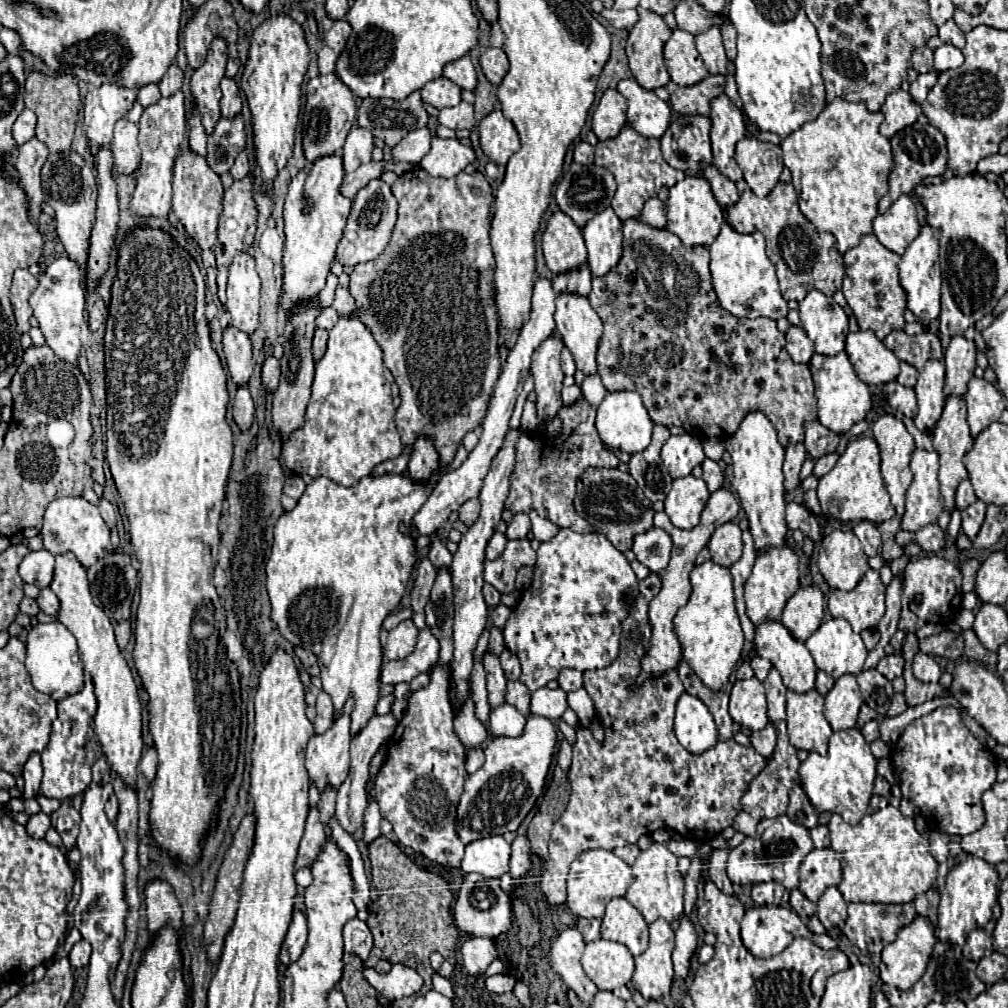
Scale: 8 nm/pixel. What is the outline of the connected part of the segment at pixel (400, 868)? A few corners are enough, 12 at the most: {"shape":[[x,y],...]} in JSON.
{"shape":[[384,835],[368,851],[380,895],[366,923],[380,959],[432,989],[430,953],[453,966],[452,891]]}

